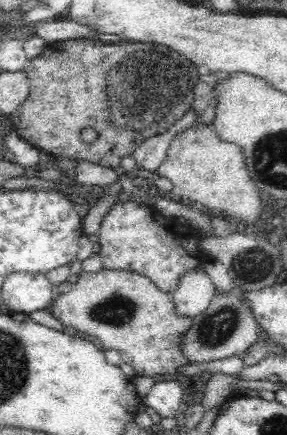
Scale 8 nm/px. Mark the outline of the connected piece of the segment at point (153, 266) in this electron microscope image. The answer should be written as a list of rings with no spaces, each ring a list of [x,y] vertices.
[[[130,200],[118,201],[106,213],[100,228],[99,255],[104,269],[132,270],[144,274],[161,290],[173,293],[180,275],[196,267],[203,268],[205,253],[198,248],[201,239],[207,237],[189,224],[179,225],[176,219],[164,217],[154,206],[140,206]]]

